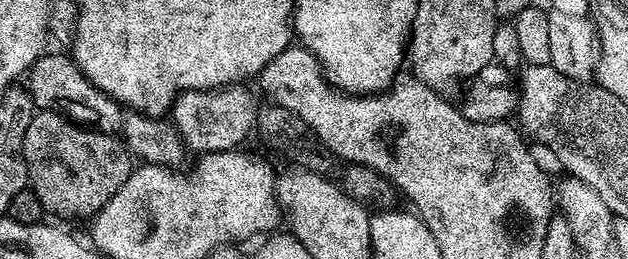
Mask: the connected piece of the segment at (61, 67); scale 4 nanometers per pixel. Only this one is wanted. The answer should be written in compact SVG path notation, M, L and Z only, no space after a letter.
M45 51L41 53L39 59L32 65L30 75L33 75L33 86L31 85L33 90L44 88L43 108L45 110L63 113L65 117L85 127L95 127L113 135L121 132L126 116L125 110L111 97L107 97L96 86L91 85L86 74L76 66L75 61L67 52Z

